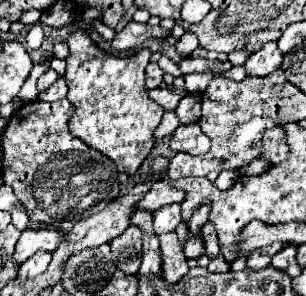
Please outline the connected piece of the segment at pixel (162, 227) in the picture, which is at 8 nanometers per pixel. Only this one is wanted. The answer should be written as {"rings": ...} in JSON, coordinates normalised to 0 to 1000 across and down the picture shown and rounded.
{"rings":[[[578,686],[539,693],[520,713],[507,713],[507,726],[500,726],[500,767],[507,767],[507,787],[513,794],[572,780],[572,767],[585,753],[592,753],[592,706],[585,706]]]}

